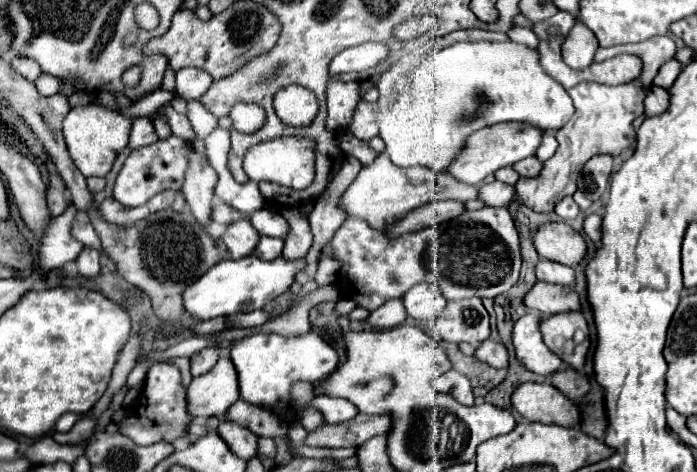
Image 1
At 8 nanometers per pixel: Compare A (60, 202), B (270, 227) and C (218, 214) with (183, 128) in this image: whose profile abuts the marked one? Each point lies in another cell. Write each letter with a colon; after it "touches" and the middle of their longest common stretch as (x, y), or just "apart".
A: apart
B: apart
C: apart

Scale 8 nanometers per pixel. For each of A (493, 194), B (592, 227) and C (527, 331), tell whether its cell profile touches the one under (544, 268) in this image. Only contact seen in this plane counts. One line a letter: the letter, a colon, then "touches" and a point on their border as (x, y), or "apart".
A: apart
B: apart
C: apart

